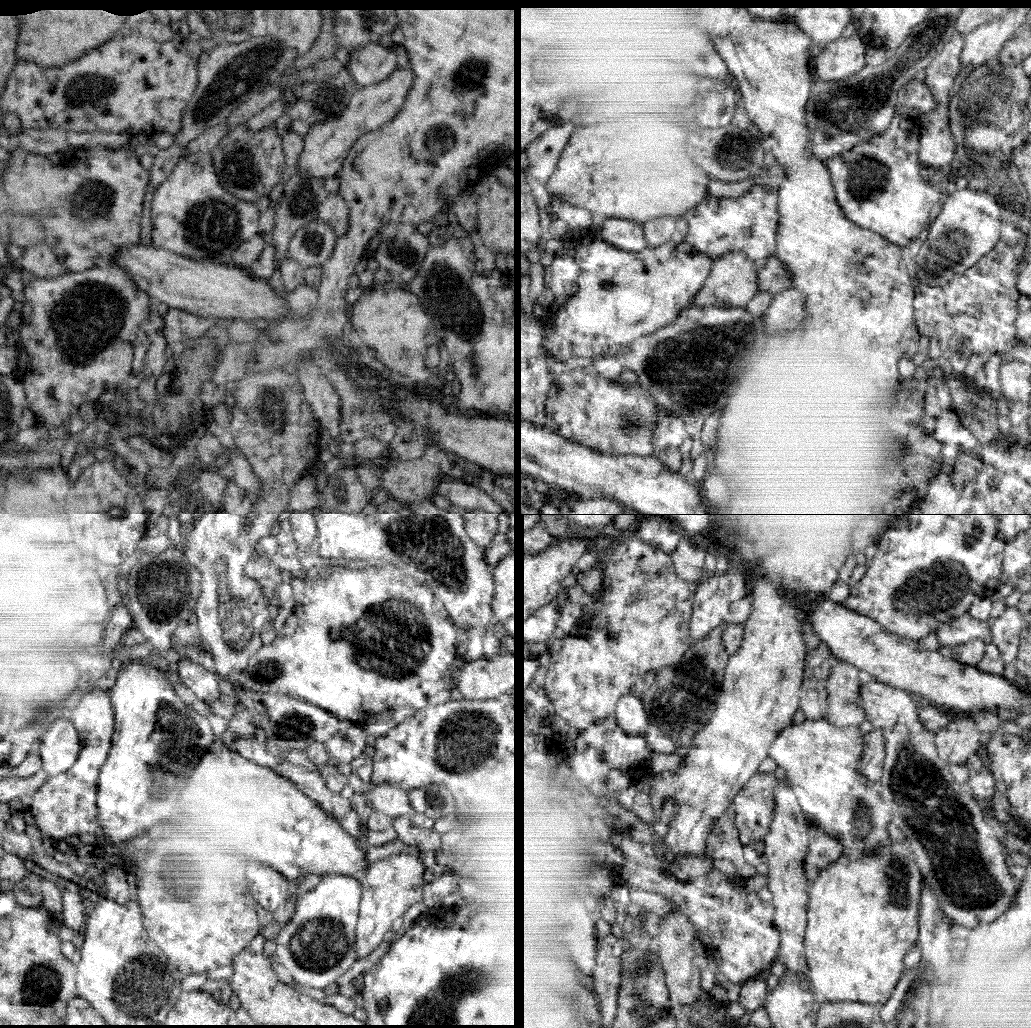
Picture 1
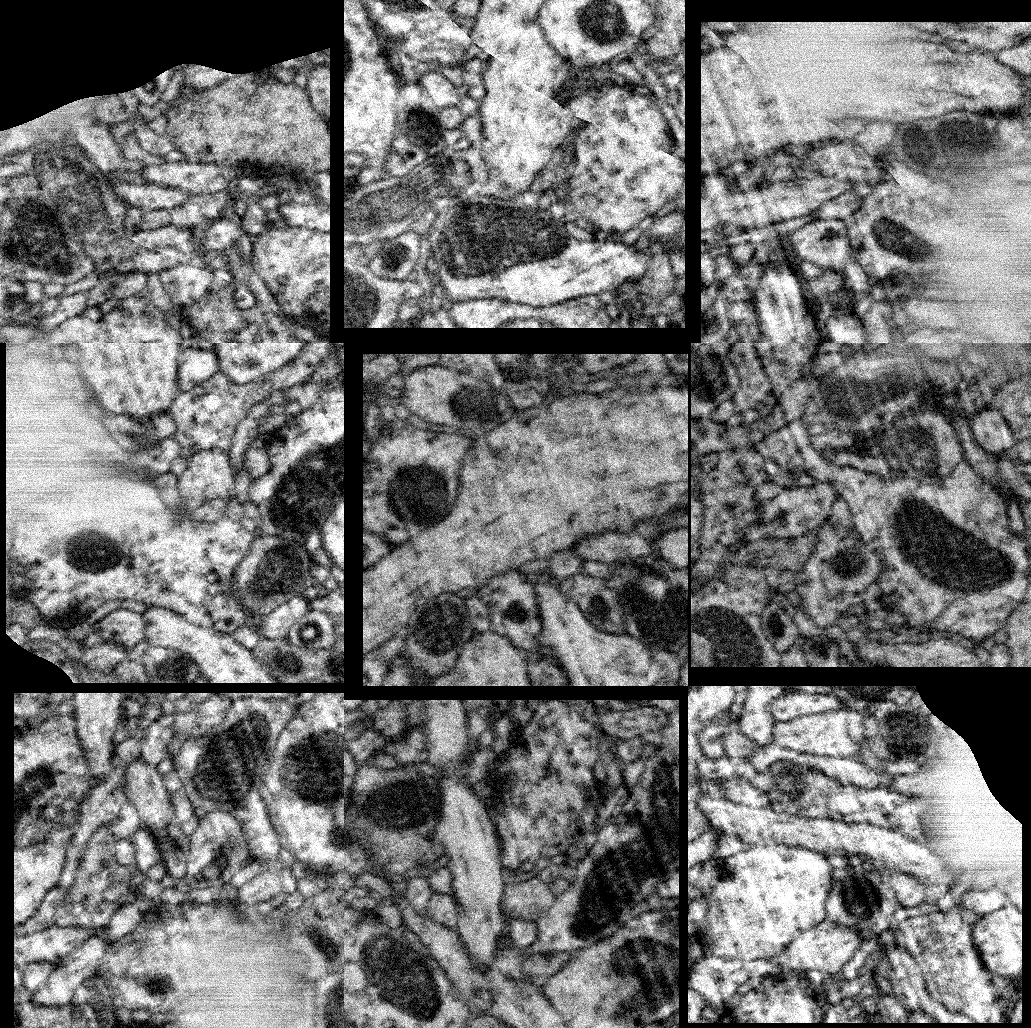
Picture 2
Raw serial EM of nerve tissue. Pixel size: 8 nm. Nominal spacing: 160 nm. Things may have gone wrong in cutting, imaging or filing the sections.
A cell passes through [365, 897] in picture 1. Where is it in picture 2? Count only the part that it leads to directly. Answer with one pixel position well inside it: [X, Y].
[936, 656]

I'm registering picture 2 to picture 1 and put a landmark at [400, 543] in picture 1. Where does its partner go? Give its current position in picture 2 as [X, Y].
[237, 803]

